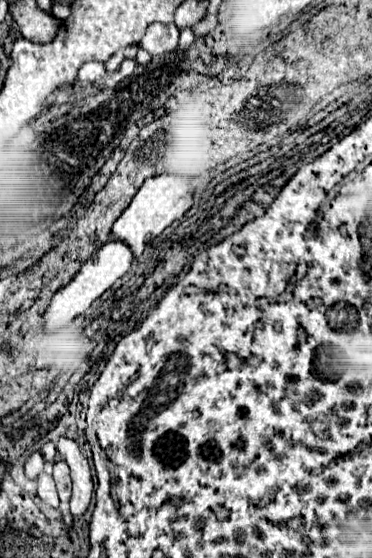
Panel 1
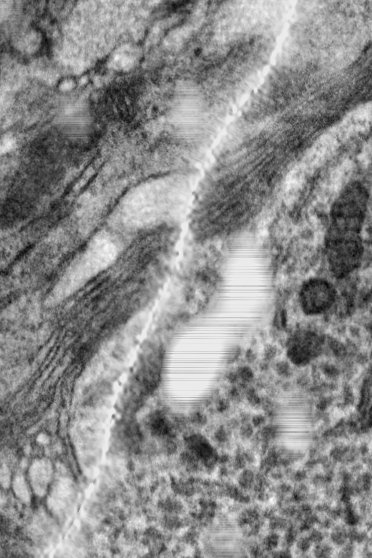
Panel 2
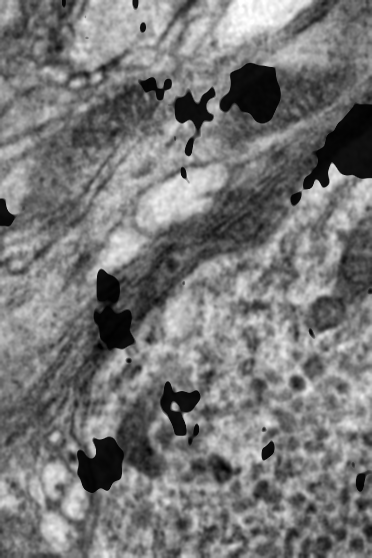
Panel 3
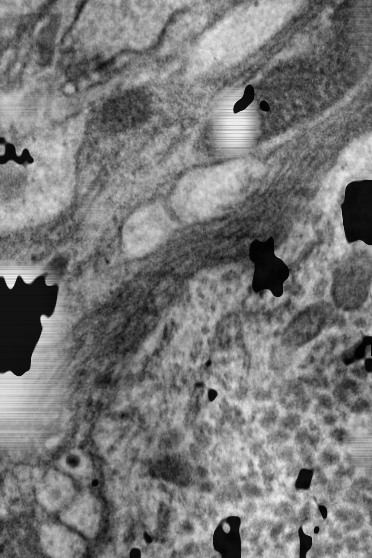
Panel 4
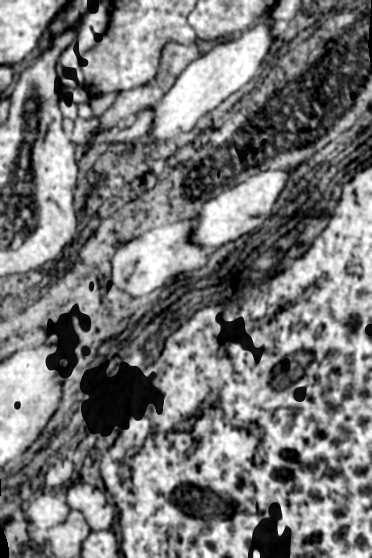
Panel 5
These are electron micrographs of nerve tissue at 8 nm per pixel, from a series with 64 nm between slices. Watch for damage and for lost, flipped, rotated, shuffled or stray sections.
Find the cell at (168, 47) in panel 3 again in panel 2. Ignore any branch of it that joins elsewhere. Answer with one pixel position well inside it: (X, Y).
(157, 30)

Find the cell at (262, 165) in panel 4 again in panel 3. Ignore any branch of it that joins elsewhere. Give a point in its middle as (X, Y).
(182, 199)

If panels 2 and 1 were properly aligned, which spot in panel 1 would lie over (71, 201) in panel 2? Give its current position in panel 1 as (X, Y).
(91, 200)

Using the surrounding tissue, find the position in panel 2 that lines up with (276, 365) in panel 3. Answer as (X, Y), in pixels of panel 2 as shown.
(262, 352)

